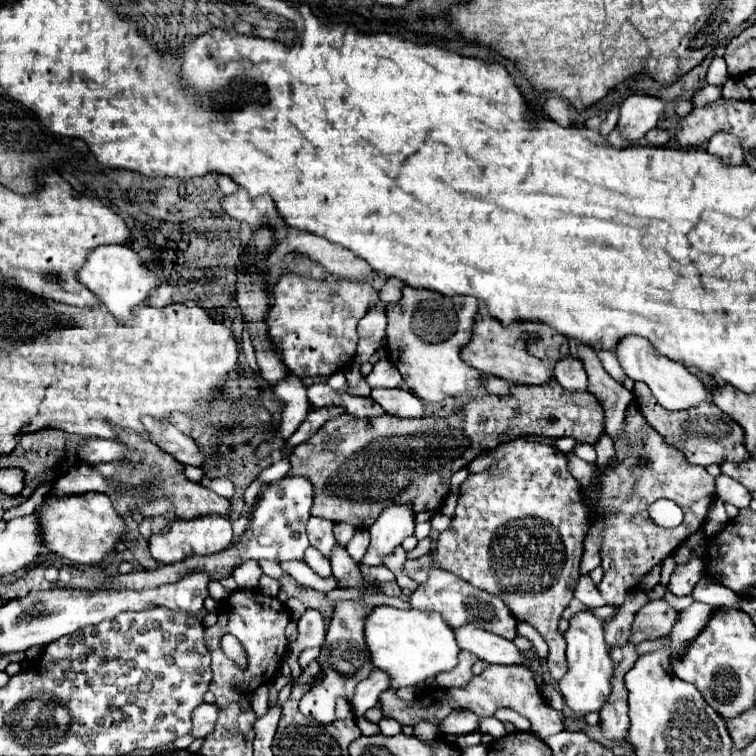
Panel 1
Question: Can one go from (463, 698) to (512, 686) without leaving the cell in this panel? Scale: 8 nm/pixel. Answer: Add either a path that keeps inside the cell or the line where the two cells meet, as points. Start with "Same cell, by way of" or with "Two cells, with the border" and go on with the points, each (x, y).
Same cell, by way of (495, 694)

